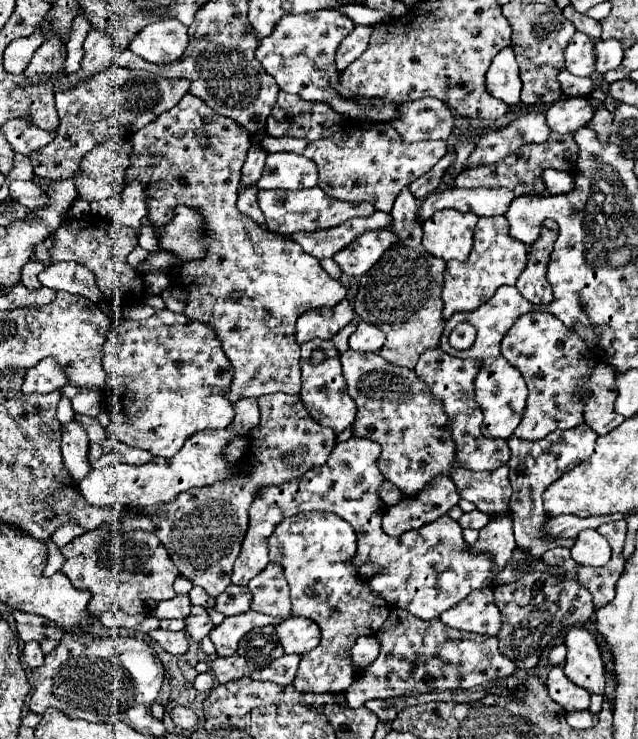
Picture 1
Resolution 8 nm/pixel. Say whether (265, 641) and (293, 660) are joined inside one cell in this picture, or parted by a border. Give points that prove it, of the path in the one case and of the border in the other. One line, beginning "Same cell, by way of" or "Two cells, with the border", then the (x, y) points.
Two cells, with the border (250, 677), (256, 670), (265, 668), (269, 663), (285, 654)

